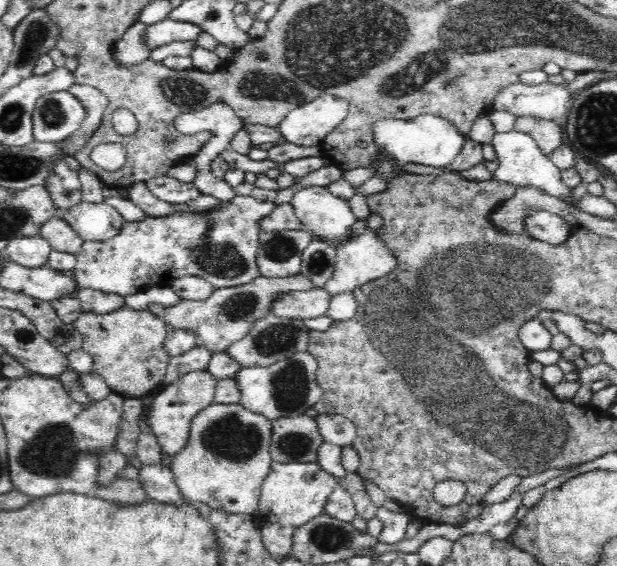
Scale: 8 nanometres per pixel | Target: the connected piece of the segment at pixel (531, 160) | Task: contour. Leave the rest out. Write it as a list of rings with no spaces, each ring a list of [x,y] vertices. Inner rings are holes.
[[[515,130],[496,132],[490,144],[495,148],[498,159],[498,168],[492,173],[490,180],[511,184],[515,188],[531,186],[571,204],[571,188],[563,183],[559,168],[551,162],[547,155],[541,153],[531,136]]]

